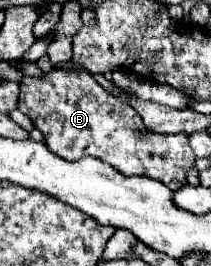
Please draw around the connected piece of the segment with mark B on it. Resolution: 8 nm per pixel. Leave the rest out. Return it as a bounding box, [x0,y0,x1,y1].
[19,69,195,191]

